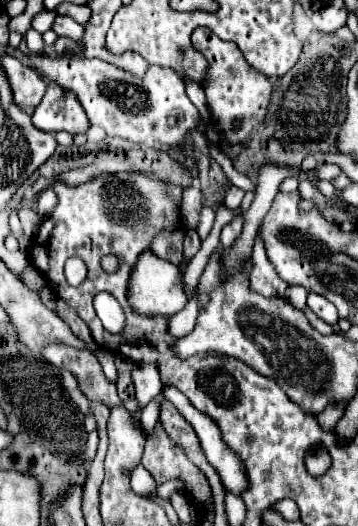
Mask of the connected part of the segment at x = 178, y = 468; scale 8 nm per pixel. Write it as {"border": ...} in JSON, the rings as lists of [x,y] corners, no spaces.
{"border":[[[157,425],[157,435],[159,435],[157,441],[147,441],[145,445],[143,467],[155,477],[157,483],[181,477],[185,481],[185,491],[189,491],[197,499],[201,509],[205,509],[207,499],[211,495],[205,475],[193,463],[189,463],[181,447],[169,441],[161,425]]]}

